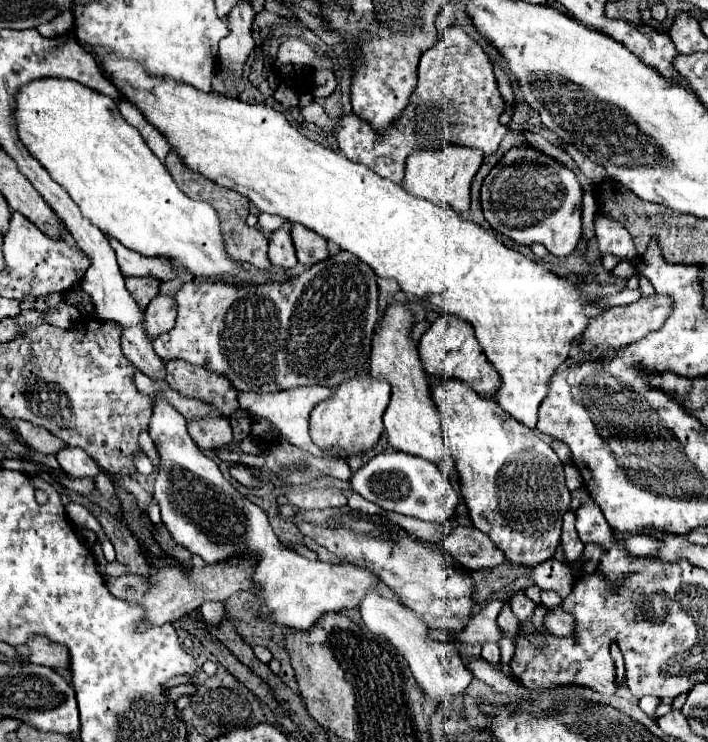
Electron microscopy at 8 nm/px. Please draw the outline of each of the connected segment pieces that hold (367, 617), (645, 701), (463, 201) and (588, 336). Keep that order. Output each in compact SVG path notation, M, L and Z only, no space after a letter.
M368 593L362 601L360 615L372 633L384 635L402 653L402 657L406 657L418 685L430 699L434 699L436 703L444 703L452 701L454 695L464 693L464 689L472 681L472 673L464 667L458 649L454 647L452 641L432 639L430 629L414 611L392 599L382 597L380 593Z
M642 697L640 699L640 709L648 715L648 717L654 717L656 715L656 707L660 705L660 699L656 697Z
M448 147L442 151L414 151L406 159L406 177L402 187L414 197L450 207L456 213L464 215L470 211L470 183L482 165L482 159L484 157L482 153L478 153L478 149L466 147Z
M652 295L648 299L642 297L632 305L606 309L604 313L600 313L588 321L588 327L580 335L580 353L584 353L584 355L606 353L608 349L626 347L626 345L646 337L646 333L658 331L664 325L668 313L670 313L670 297L660 297L660 295Z

